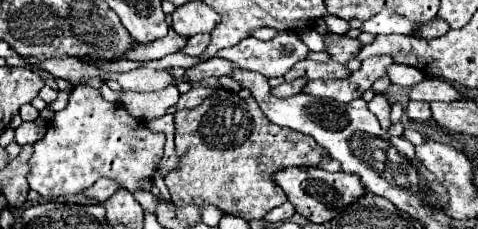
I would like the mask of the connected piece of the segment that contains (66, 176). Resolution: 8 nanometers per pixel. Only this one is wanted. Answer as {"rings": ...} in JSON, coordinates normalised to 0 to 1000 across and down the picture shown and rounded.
{"rings":[[[159,376],[146,402],[142,463],[130,489],[113,498],[113,515],[100,533],[92,603],[71,620],[67,638],[71,638],[71,672],[63,690],[67,742],[59,760],[59,795],[63,795],[63,821],[92,865],[176,838],[213,769],[226,769],[251,795],[255,821],[268,821],[272,838],[280,838],[293,821],[289,795],[297,777],[318,769],[322,734],[331,725],[343,664],[343,585],[318,576],[301,533],[268,507],[268,489],[251,454],[222,445],[209,393],[188,376]]]}

